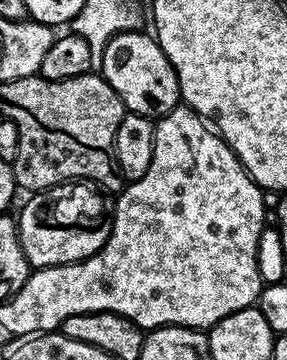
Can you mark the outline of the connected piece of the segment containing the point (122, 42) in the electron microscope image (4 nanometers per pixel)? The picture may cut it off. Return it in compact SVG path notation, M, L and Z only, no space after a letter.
M144 30L119 32L114 38L110 38L98 68L104 80L110 82L118 98L122 98L128 112L159 118L167 112L173 112L181 103L180 83L174 66L170 66L170 58L166 58L155 35L148 33L147 36Z

